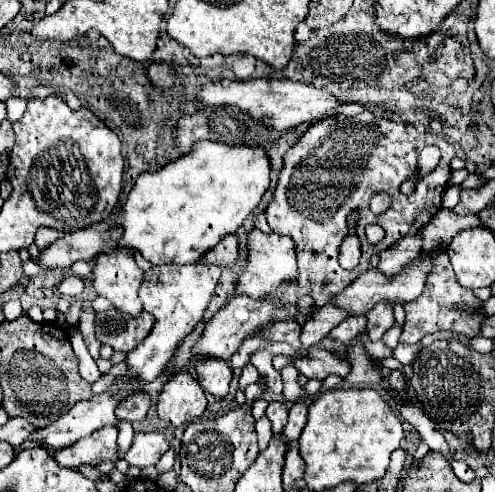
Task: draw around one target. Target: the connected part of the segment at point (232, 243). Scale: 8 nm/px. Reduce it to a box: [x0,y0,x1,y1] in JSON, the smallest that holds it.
[200,236,238,268]

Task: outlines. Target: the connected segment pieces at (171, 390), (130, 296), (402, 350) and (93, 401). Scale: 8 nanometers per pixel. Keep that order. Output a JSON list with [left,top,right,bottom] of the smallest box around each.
[[158,372,206,426],[92,248,144,316],[394,344,420,366],[30,396,120,448]]

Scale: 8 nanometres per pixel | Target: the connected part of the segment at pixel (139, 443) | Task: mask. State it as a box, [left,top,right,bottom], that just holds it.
[124,432,170,468]

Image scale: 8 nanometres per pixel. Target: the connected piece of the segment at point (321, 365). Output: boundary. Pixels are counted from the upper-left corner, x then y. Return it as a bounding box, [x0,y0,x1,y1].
[292,344,350,380]

